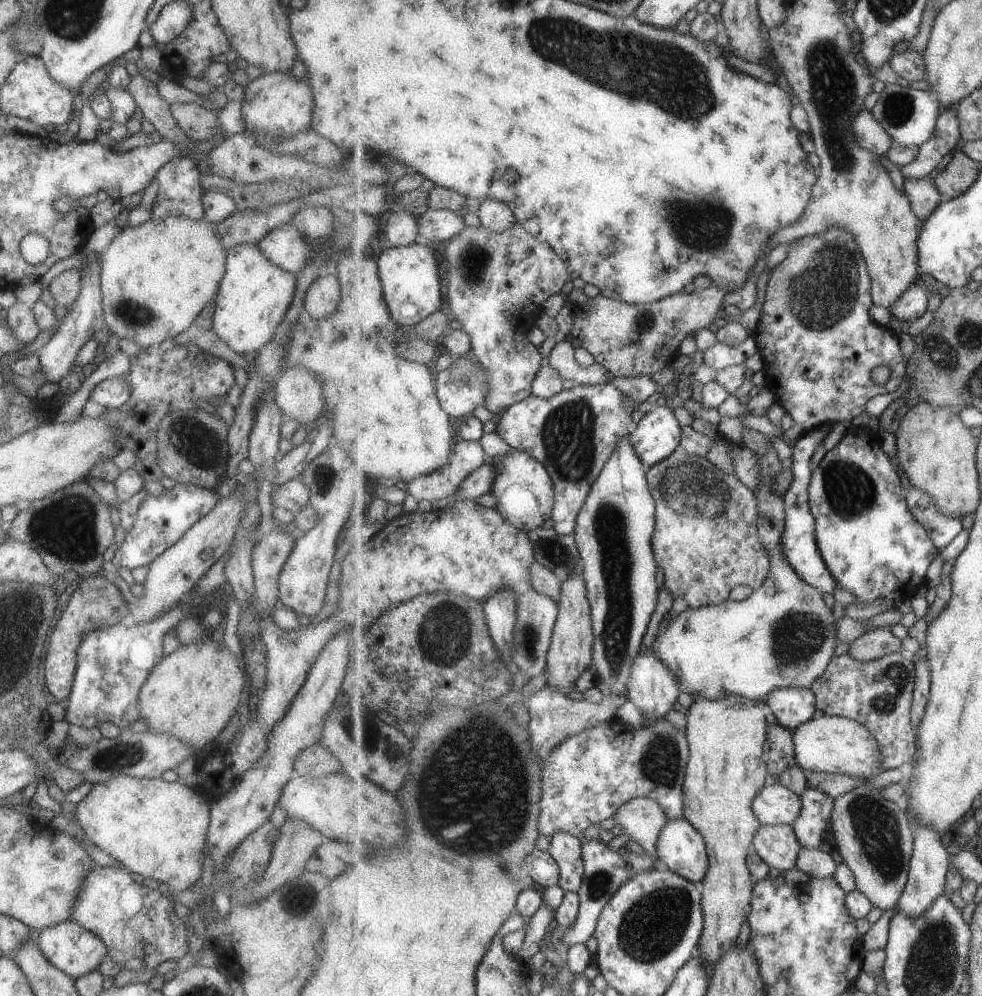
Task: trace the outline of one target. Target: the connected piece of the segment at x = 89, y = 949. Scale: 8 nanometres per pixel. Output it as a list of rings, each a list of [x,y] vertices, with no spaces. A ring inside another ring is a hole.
[[[72,920],[58,922],[56,926],[50,926],[40,931],[38,945],[48,962],[74,980],[92,970],[99,969],[100,964],[107,956],[104,942]]]

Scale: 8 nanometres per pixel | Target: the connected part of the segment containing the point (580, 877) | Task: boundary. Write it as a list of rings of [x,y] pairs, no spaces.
[[[558,832],[551,840],[549,852],[562,868],[561,886],[567,892],[579,892],[586,880],[584,840],[570,832]]]

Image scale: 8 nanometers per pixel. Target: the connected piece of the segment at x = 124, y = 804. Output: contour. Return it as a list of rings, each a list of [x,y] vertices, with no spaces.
[[[116,776],[108,782],[96,784],[80,802],[70,806],[76,811],[76,818],[87,838],[104,853],[122,862],[129,873],[168,884],[171,892],[184,892],[201,882],[206,834],[211,820],[211,806],[198,792],[181,783],[156,779]]]

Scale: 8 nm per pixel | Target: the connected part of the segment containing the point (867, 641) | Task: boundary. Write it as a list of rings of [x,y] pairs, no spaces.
[[[882,626],[876,630],[868,630],[851,643],[848,654],[858,660],[878,660],[884,656],[903,653],[904,642],[891,630],[892,626]]]

